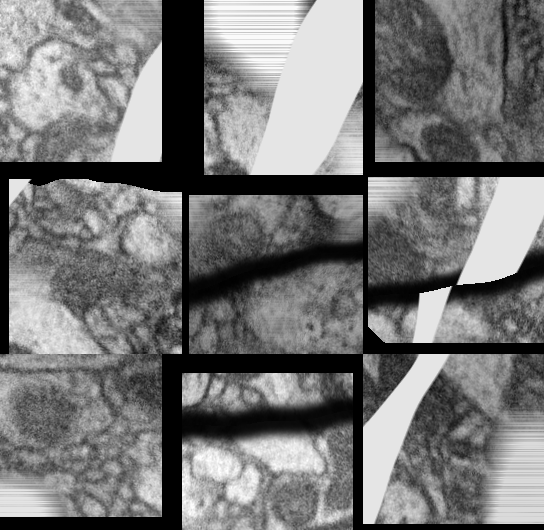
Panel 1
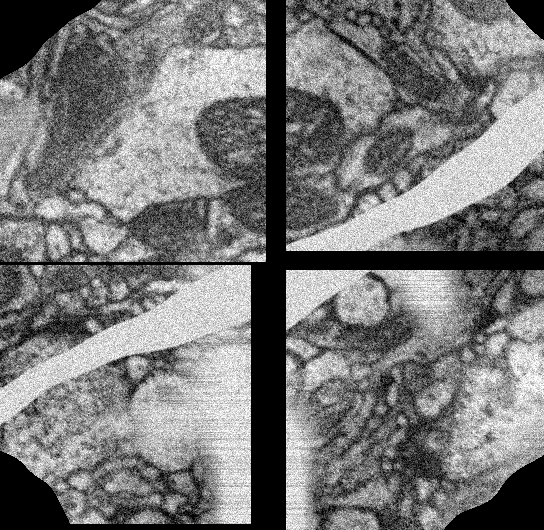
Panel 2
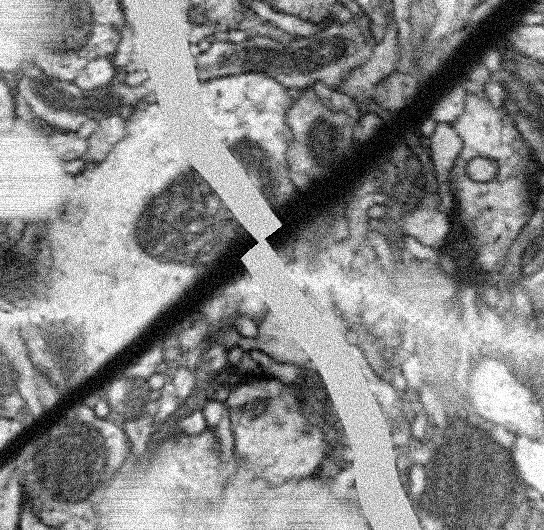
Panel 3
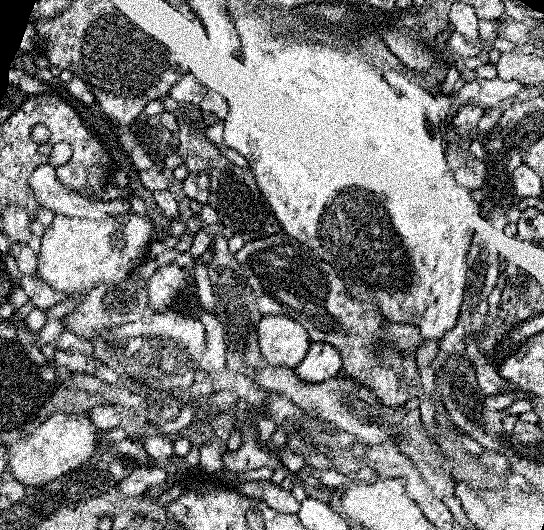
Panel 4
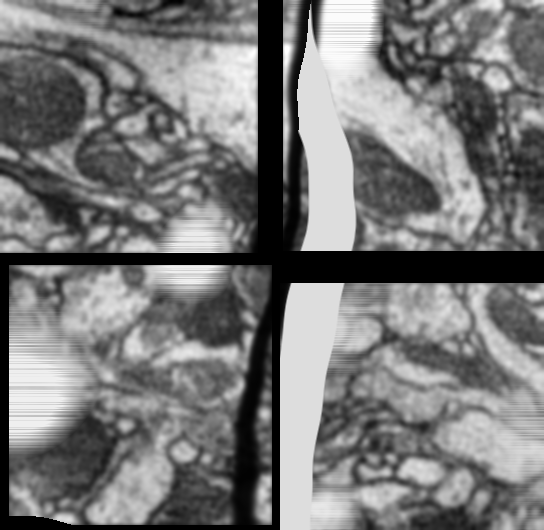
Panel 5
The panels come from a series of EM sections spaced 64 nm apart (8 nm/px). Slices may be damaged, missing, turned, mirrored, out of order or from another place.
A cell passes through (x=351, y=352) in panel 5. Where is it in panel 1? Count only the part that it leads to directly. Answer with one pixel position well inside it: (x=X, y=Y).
(x=191, y=379)

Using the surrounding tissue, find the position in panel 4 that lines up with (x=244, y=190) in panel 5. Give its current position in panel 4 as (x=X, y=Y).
(x=254, y=208)

